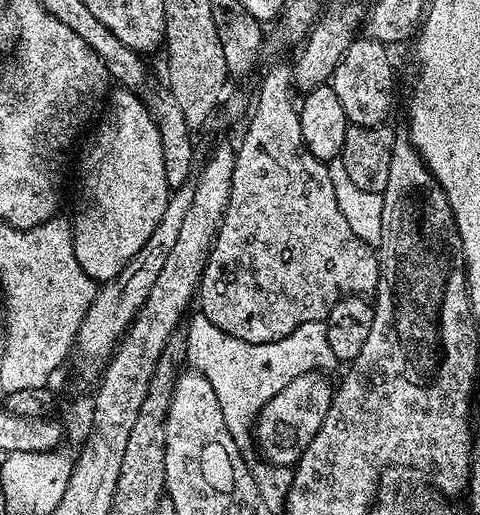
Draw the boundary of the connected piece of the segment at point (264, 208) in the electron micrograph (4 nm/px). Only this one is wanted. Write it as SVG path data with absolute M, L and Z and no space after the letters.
M291 63L276 64L265 74L260 84L260 101L235 153L234 178L224 221L200 275L199 315L210 318L218 330L242 338L242 342L272 343L303 323L326 321L331 308L344 297L375 293L380 281L377 249L350 230L350 222L346 222L346 214L342 214L342 206L338 206L338 197L334 195L328 164L314 158L302 138Z

